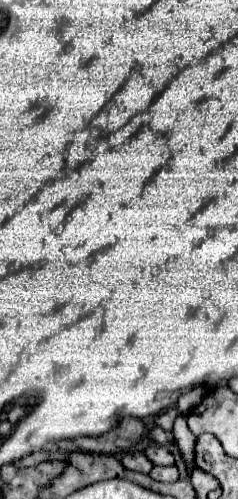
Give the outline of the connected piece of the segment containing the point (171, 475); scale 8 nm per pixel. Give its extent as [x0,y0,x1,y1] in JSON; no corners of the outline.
[150,467,178,483]

